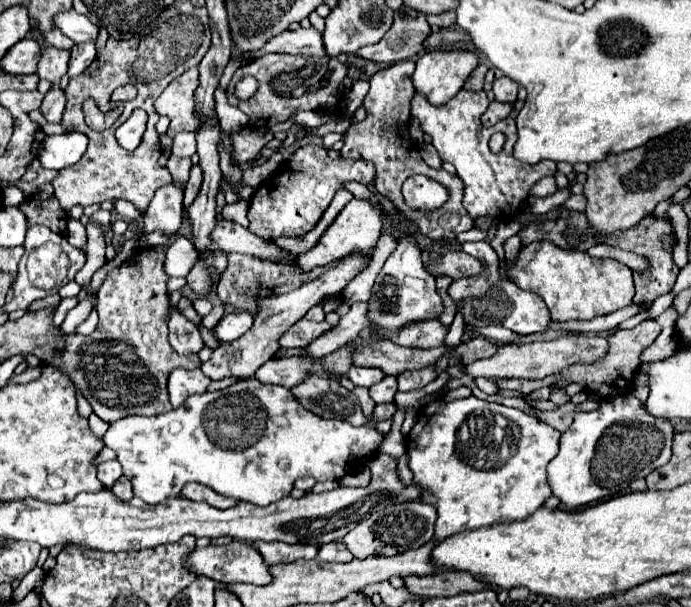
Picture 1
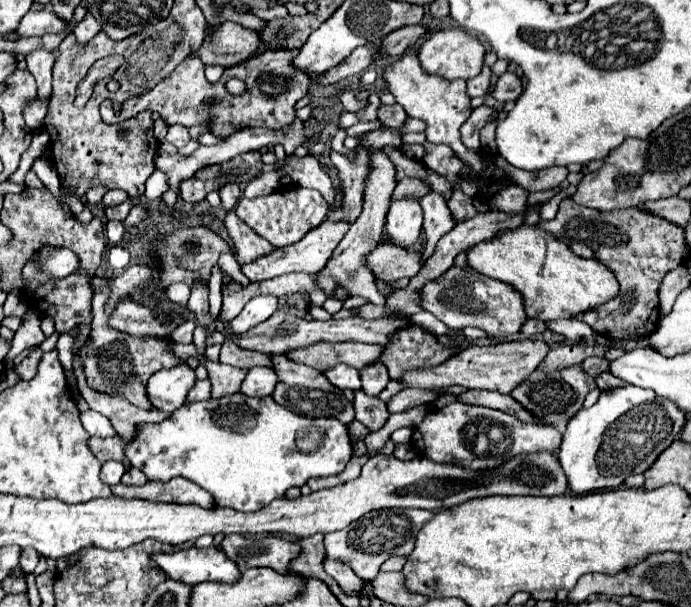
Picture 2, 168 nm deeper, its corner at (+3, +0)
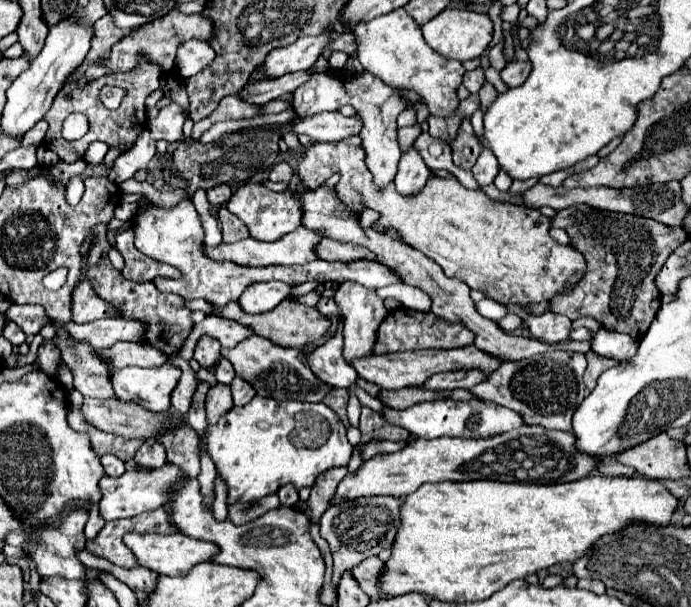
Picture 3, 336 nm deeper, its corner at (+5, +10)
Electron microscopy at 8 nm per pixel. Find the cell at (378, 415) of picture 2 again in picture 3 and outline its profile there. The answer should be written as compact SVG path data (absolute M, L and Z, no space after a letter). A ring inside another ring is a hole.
M362 406L362 416L360 416L360 432L362 432L362 440L358 444L358 450L362 452L362 448L372 442L372 440L391 440L401 441L407 440L410 436L404 428L400 426L388 426L380 414L372 412L370 408Z

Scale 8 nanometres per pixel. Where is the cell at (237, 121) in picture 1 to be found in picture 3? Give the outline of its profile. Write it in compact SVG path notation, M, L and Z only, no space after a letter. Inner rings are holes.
M186 40L178 46L176 52L176 60L174 60L174 70L182 76L194 76L196 72L200 72L206 64L210 64L210 60L214 60L214 50L208 42L204 40Z

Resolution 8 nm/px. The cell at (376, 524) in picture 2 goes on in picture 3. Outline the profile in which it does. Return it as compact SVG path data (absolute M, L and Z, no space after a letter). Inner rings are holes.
M366 496L328 506L320 520L320 536L330 544L330 552L334 558L334 588L338 588L340 576L346 570L350 570L364 558L376 556L380 550L388 550L392 546L396 530L400 526L400 504L400 498L394 496Z

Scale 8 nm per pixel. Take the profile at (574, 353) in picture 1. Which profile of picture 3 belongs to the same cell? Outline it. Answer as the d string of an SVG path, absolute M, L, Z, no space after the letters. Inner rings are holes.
M464 346L456 350L412 350L412 352L392 352L392 354L370 354L366 358L358 358L352 362L352 368L358 372L360 378L380 386L382 390L398 390L406 386L422 386L432 374L448 372L448 370L470 370L470 368L482 368L486 372L498 370L502 362L496 358L490 358L482 350L474 346Z

